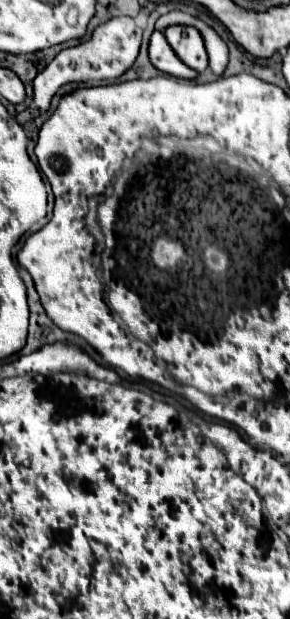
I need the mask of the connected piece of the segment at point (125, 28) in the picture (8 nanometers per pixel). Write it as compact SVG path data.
M114 17L106 21L92 33L92 39L80 43L78 47L62 49L54 57L54 61L42 73L38 73L38 77L34 79L34 107L38 111L46 111L50 107L52 95L66 83L118 79L134 65L140 51L140 43L142 43L142 27L138 27L132 17Z

